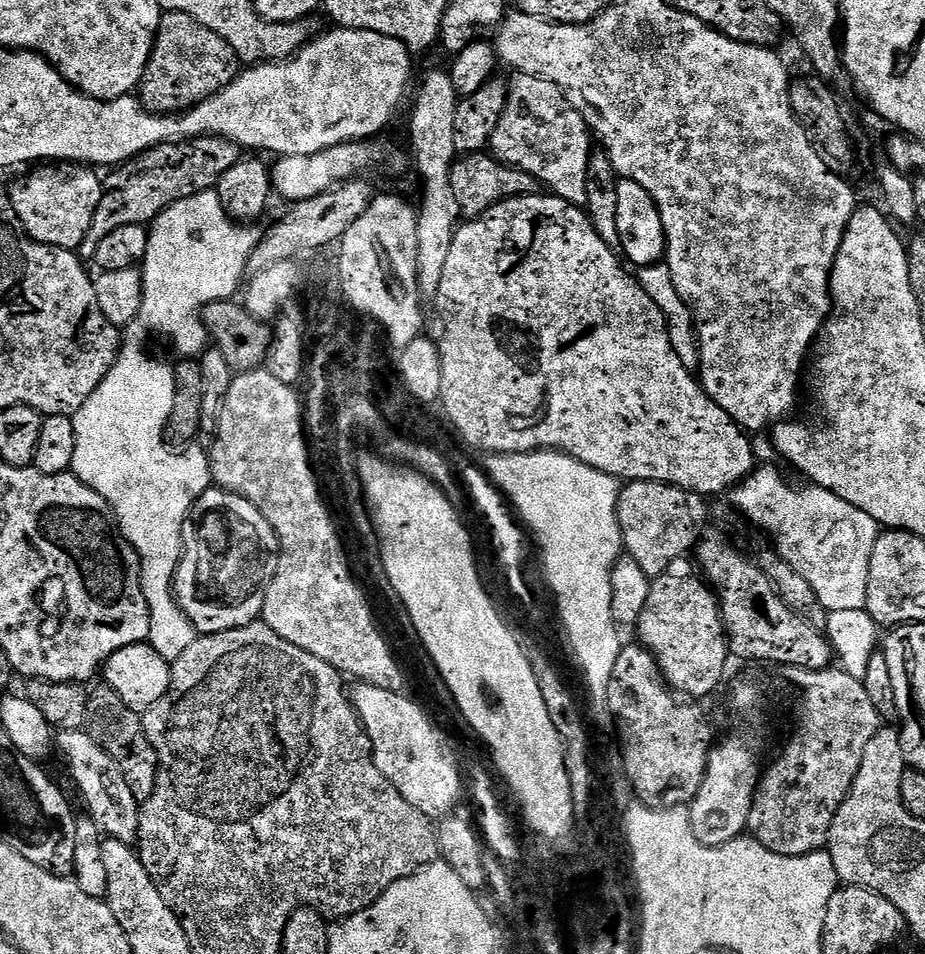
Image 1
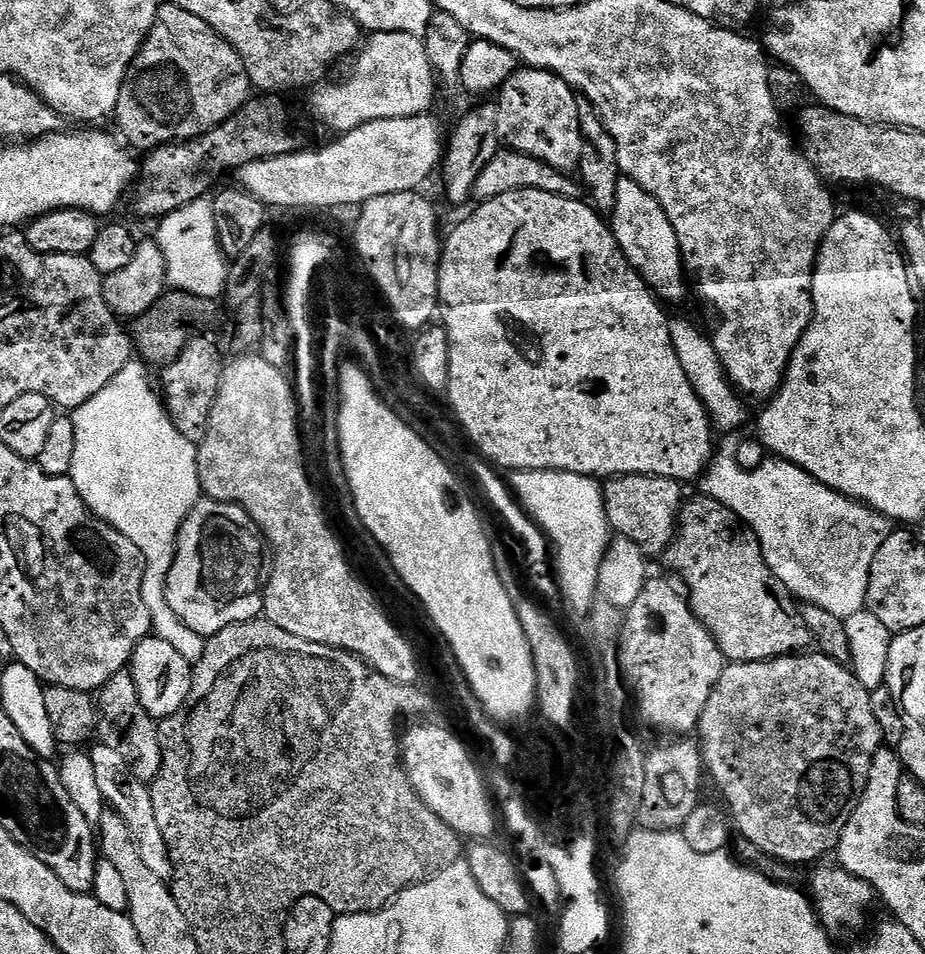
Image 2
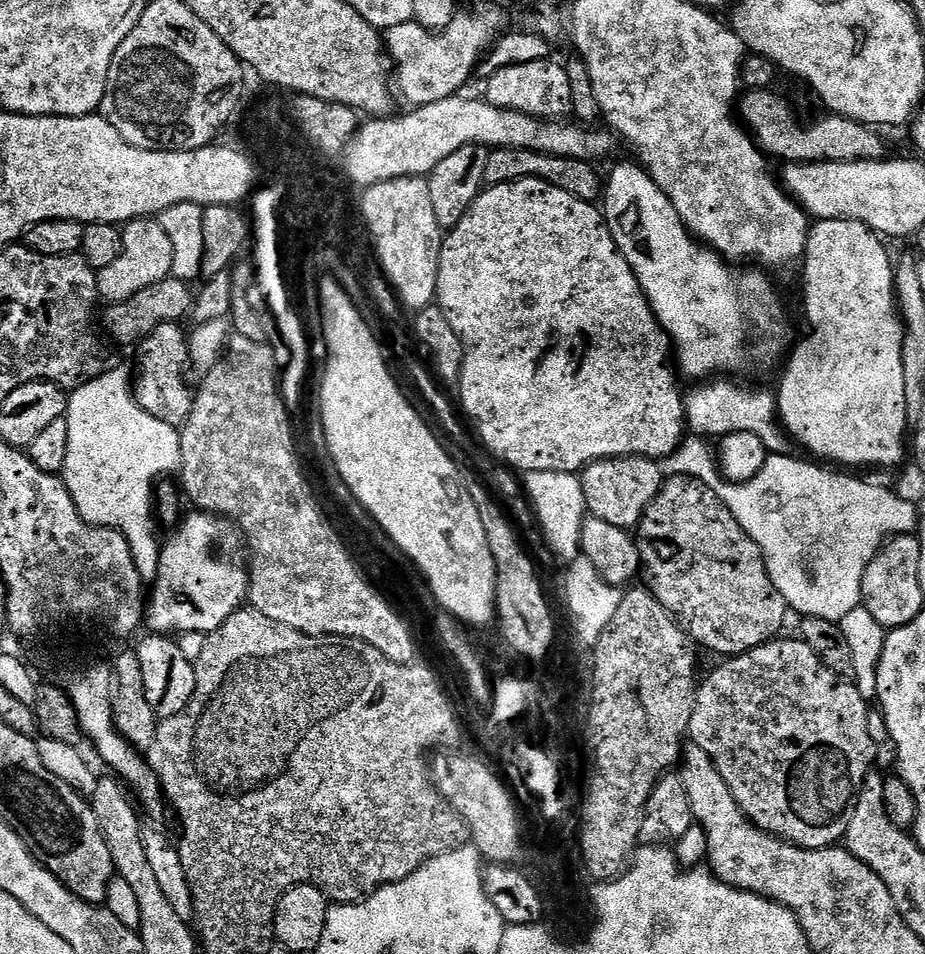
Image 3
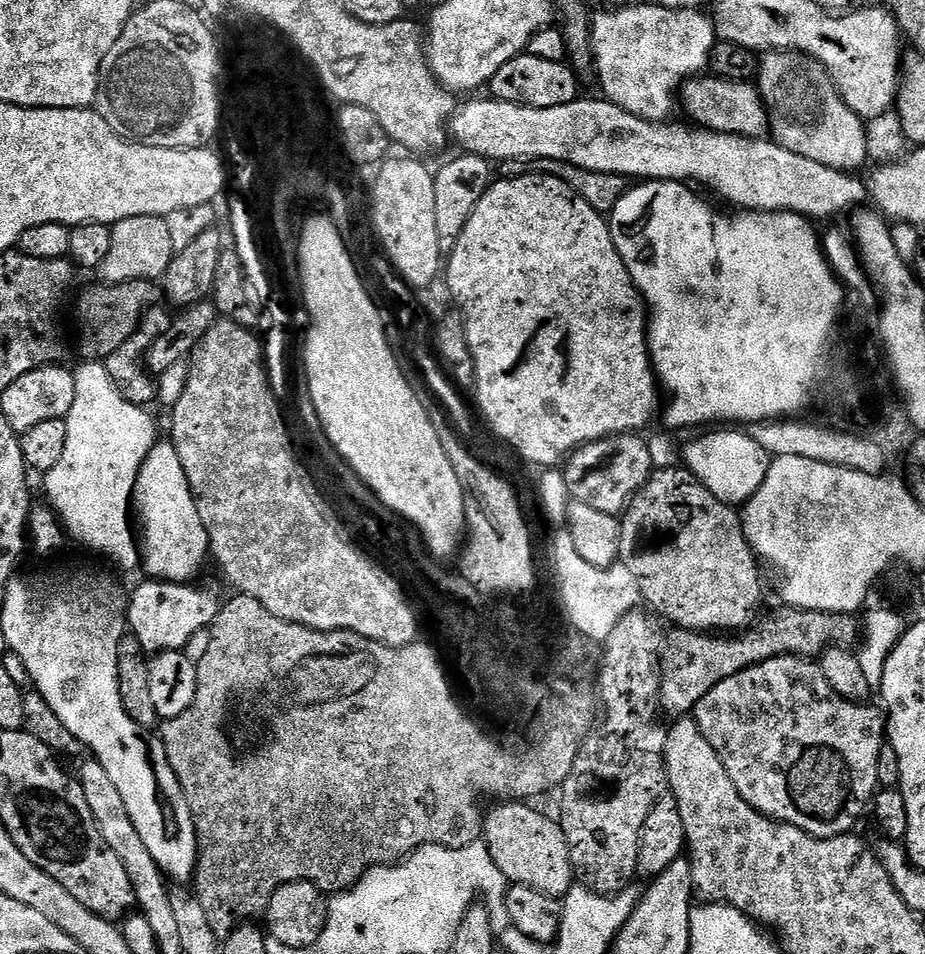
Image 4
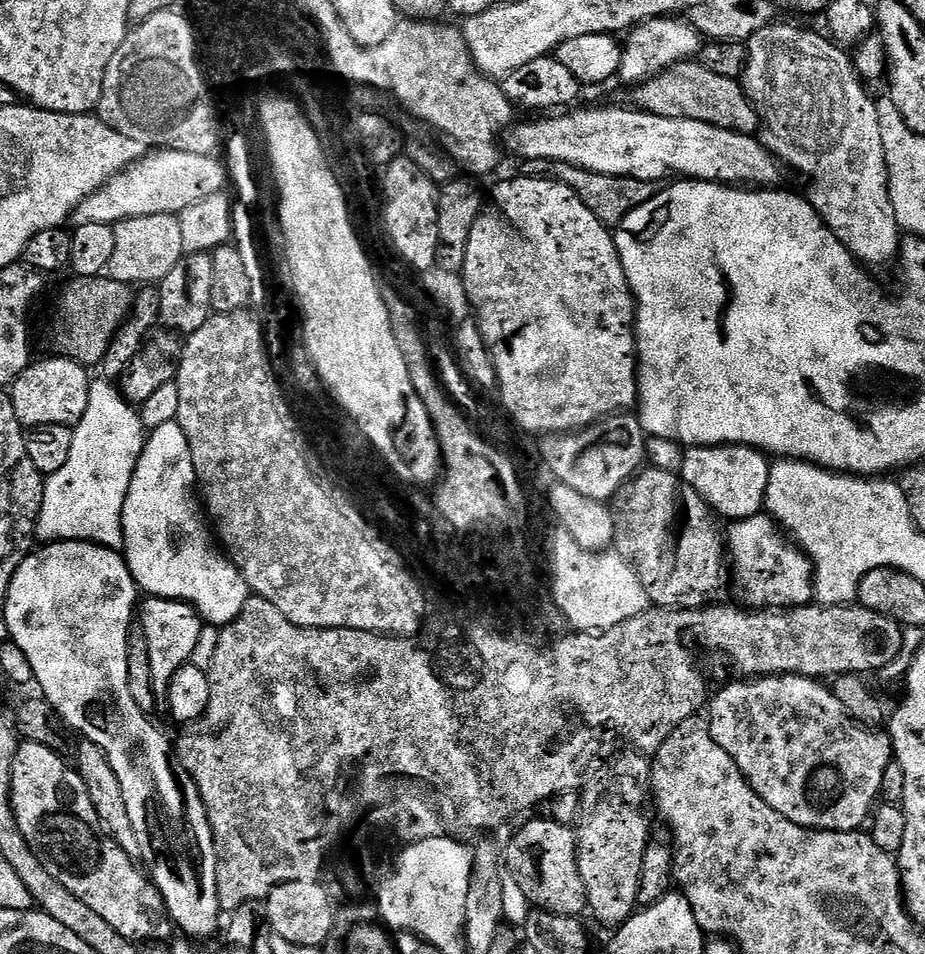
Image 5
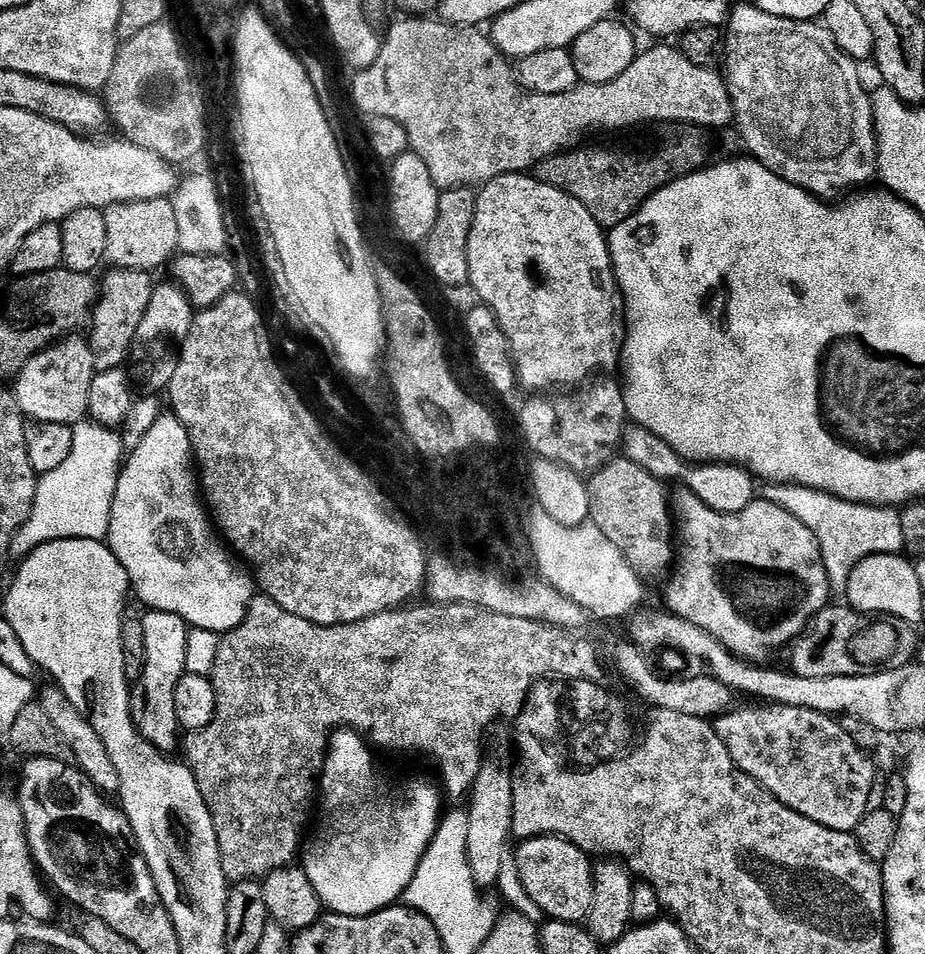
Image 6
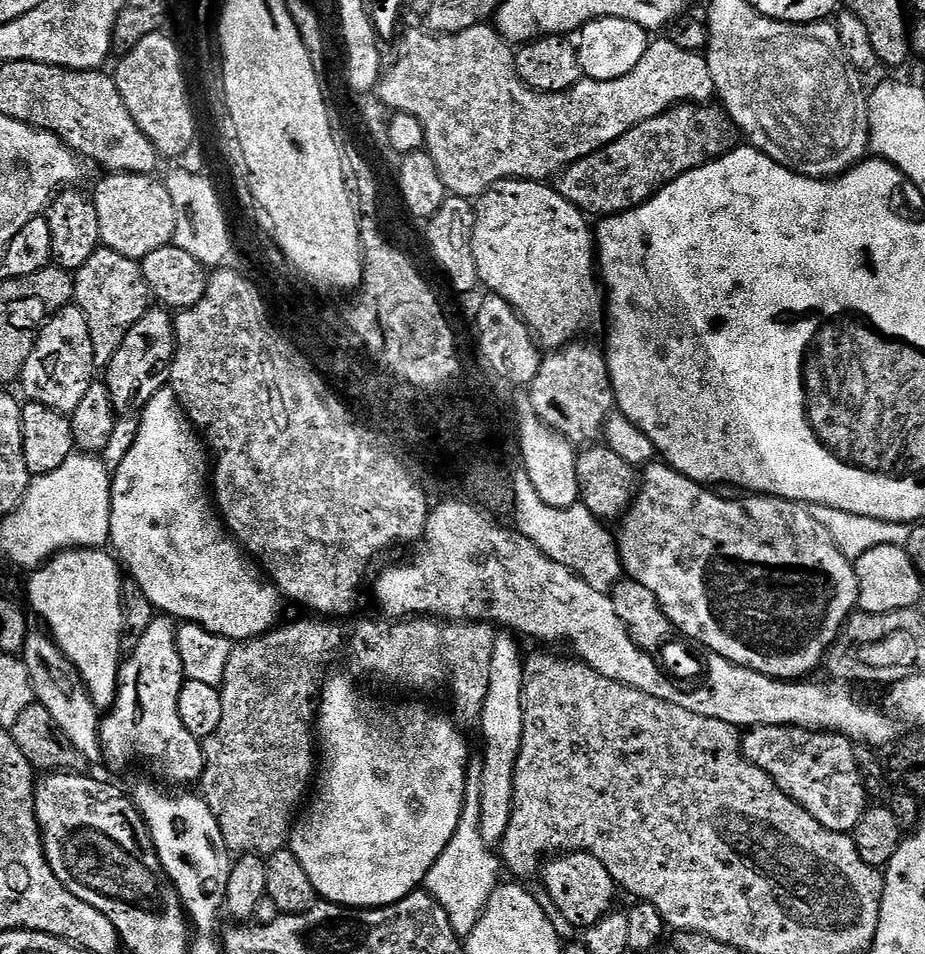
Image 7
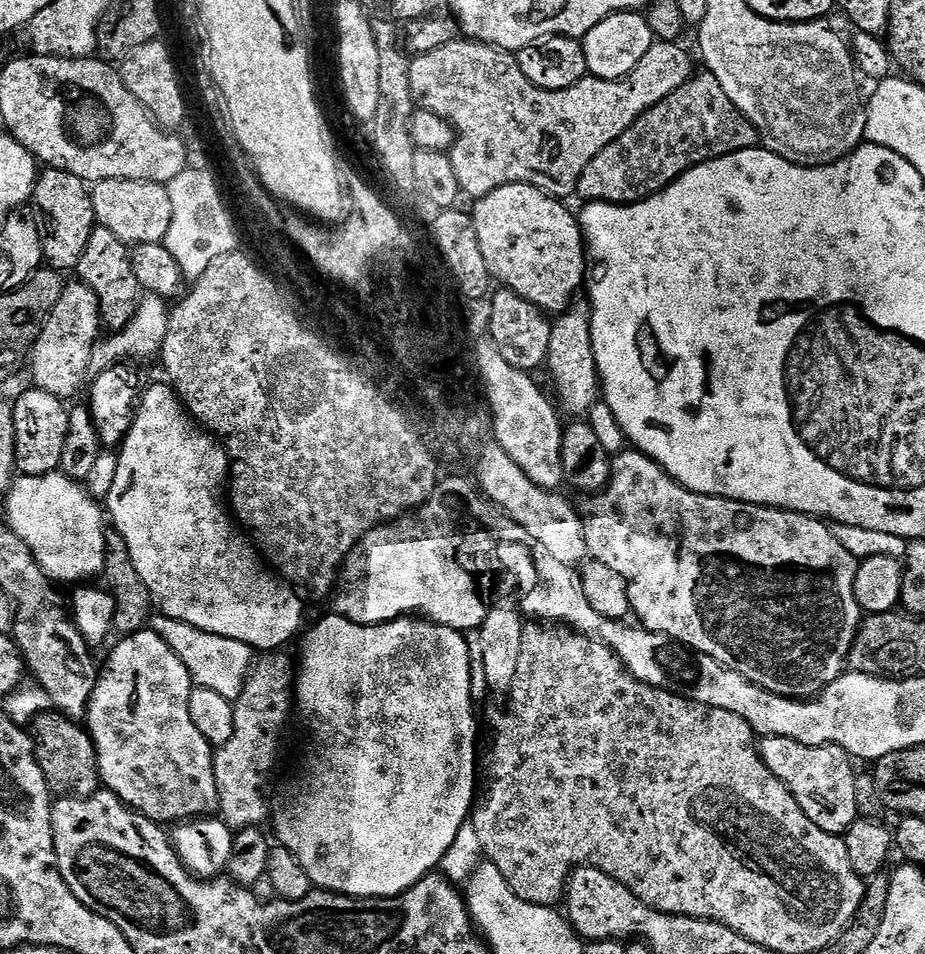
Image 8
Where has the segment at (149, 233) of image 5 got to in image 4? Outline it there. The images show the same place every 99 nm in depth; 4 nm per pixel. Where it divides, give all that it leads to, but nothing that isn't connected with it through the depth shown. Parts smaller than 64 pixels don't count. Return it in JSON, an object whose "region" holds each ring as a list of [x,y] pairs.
{"region":[[[139,216],[119,220],[111,229],[110,254],[98,269],[101,281],[108,286],[123,286],[130,280],[159,281],[178,248],[172,238],[173,225],[163,216]]]}

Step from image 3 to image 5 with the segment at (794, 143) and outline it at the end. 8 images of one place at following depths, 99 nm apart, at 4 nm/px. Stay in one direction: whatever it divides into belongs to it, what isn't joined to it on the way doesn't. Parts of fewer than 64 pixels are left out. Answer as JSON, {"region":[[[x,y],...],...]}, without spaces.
{"region":[[[698,62],[671,64],[658,75],[635,85],[634,92],[634,104],[639,111],[653,112],[662,118],[690,118],[749,134],[758,128],[756,109],[743,87],[733,77],[714,74]]]}

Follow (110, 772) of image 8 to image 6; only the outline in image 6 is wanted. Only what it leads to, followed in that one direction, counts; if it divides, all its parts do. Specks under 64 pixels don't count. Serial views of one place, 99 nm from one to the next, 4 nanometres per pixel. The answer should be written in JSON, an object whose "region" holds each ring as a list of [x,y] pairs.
{"region":[[[148,610],[143,613],[145,626],[145,668],[139,680],[131,685],[132,721],[137,730],[157,750],[175,753],[182,740],[182,729],[174,710],[174,690],[186,674],[186,638],[190,626],[178,614]]]}

